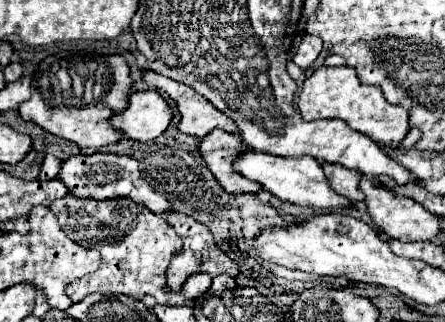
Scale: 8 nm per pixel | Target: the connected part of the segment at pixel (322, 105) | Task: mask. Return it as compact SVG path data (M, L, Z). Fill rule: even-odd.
M319 66L313 76L305 78L303 90L299 94L299 112L303 120L321 120L321 118L341 118L353 130L367 134L381 148L397 148L405 138L409 124L407 112L401 106L393 106L383 98L383 92L377 86L363 86L357 80L357 74L351 66Z

